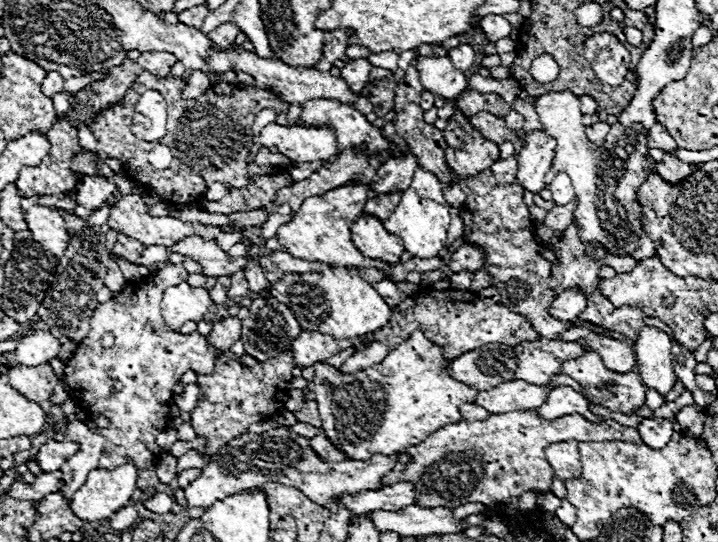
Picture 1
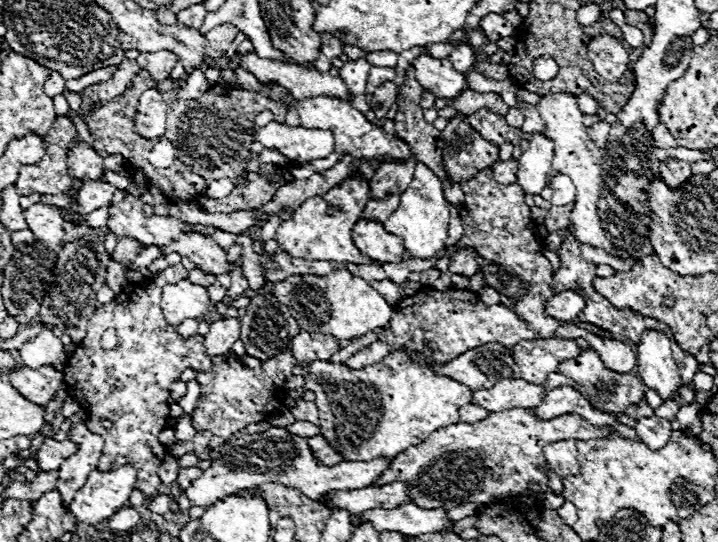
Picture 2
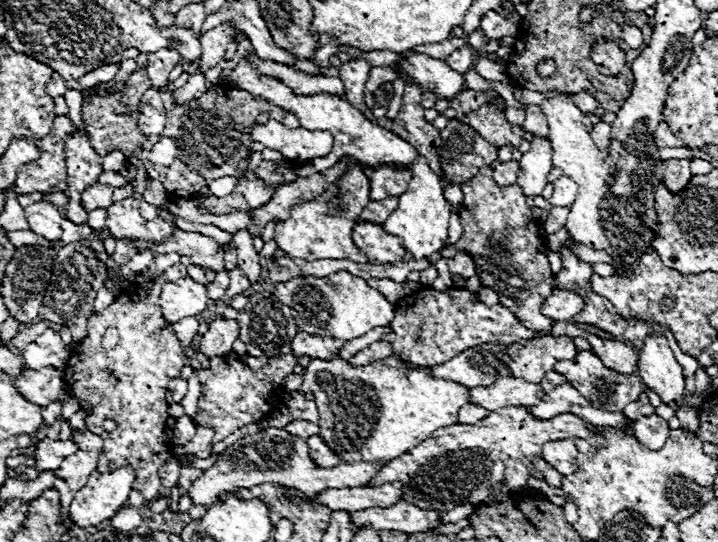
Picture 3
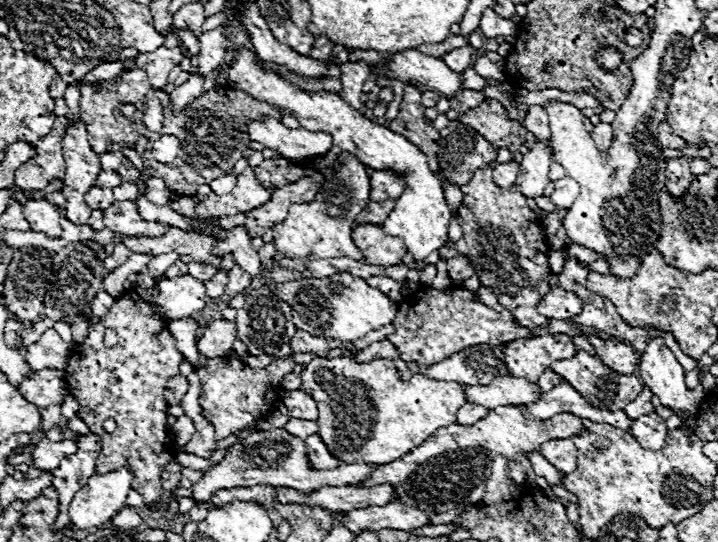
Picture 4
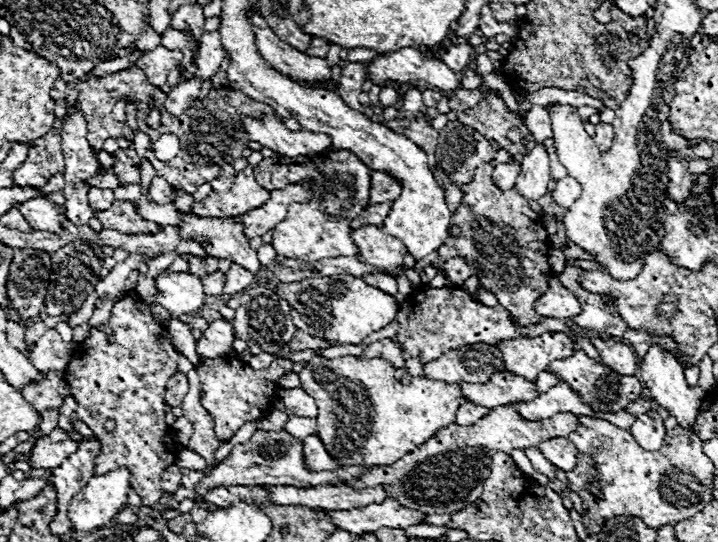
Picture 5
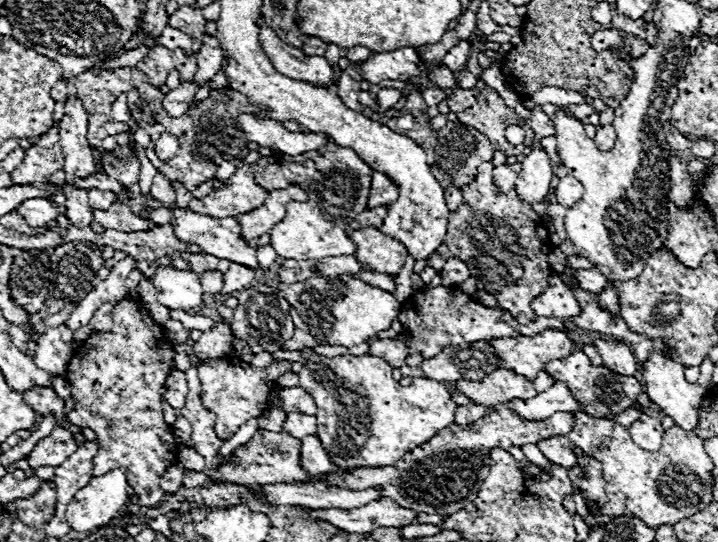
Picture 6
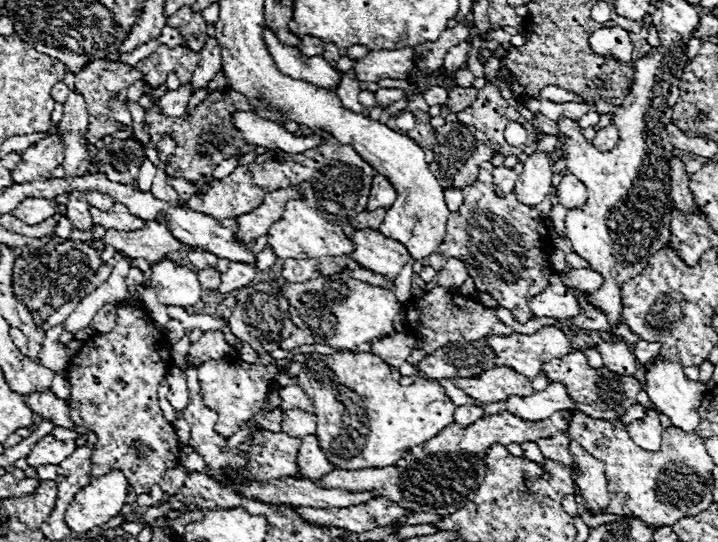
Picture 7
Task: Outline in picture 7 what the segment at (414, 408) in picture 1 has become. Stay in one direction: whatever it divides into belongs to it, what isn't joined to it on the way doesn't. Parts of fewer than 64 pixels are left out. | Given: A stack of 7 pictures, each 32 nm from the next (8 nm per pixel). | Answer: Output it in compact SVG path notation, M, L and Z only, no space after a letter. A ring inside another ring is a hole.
M338 352L334 356L306 354L306 364L298 374L298 384L314 402L314 414L318 418L316 438L320 438L320 446L324 446L324 454L328 454L328 460L340 470L392 466L412 446L424 444L442 428L454 422L456 406L436 380L416 378L412 386L396 386L396 380L392 380L392 368L382 358L370 352Z

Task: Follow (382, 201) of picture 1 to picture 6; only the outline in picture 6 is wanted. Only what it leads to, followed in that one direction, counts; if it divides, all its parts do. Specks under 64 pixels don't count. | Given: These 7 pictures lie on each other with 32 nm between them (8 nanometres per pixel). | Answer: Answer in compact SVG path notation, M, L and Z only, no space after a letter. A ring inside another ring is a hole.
M376 206L376 208L366 208L360 216L356 216L352 222L350 222L350 228L358 230L358 228L364 228L364 226L376 226L380 228L384 218L388 214L388 206Z

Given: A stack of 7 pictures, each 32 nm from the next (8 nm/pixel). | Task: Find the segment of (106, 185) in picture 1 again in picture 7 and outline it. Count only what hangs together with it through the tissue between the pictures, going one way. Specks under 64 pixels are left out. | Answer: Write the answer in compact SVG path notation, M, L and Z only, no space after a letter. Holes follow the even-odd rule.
M88 192L88 200L90 200L90 206L98 208L98 210L110 210L112 204L114 204L114 198L110 198L108 194L102 194L102 192Z

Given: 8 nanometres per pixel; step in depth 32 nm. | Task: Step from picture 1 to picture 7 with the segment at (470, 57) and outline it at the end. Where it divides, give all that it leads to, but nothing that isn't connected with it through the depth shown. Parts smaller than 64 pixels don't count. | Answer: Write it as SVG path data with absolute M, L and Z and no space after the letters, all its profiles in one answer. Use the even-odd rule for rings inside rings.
M460 42L458 46L452 46L452 50L448 50L448 54L444 56L444 68L450 72L464 68L466 58L468 58L468 50L470 50L470 42Z

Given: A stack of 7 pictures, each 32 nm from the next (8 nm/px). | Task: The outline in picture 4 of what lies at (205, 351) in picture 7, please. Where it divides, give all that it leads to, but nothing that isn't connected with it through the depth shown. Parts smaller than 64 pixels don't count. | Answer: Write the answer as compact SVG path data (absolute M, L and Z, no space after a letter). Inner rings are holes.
M214 320L208 324L204 336L198 340L198 352L206 358L224 356L232 350L236 334L238 330L234 320Z

